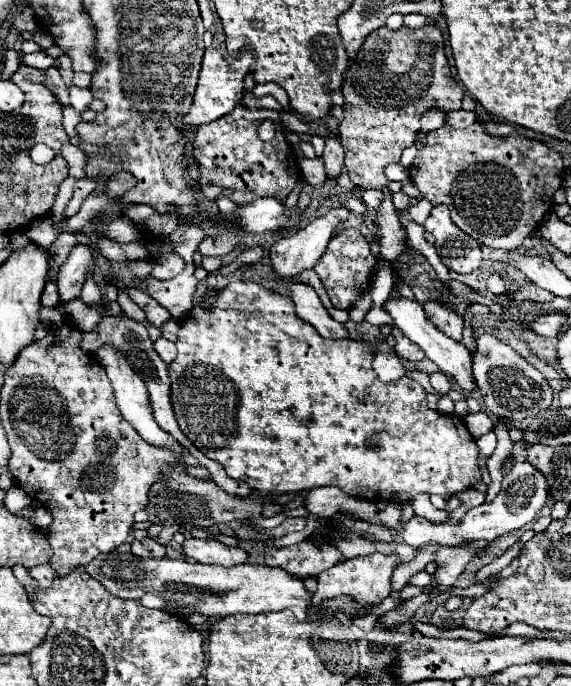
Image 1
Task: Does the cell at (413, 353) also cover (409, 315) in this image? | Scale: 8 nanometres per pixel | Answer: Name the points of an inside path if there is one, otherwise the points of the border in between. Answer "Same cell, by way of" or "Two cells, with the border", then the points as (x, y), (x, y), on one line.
Two cells, with the border (395, 327), (402, 330), (414, 344), (421, 346), (425, 352), (425, 357)

